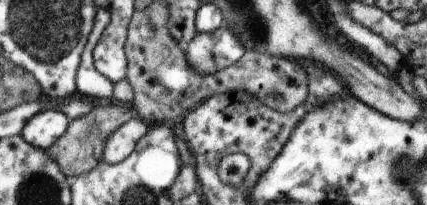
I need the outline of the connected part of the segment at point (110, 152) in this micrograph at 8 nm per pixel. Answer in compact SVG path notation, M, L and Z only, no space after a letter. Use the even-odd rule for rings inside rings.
M137 116L115 128L103 142L103 150L101 150L103 162L121 164L135 150L135 144L145 130L147 130L147 122L143 122Z

